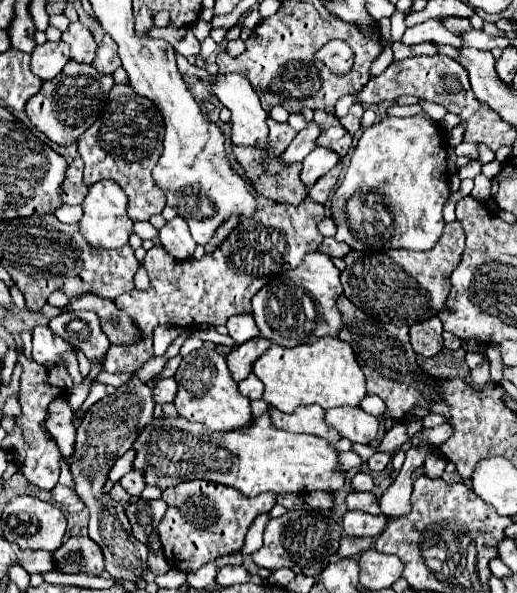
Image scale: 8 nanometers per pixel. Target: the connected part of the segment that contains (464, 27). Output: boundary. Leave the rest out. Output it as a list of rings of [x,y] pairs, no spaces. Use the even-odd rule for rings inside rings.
[[[444,18],[442,24],[444,24],[452,34],[456,34],[456,36],[462,36],[464,32],[472,30],[470,20],[464,20],[464,18]]]

